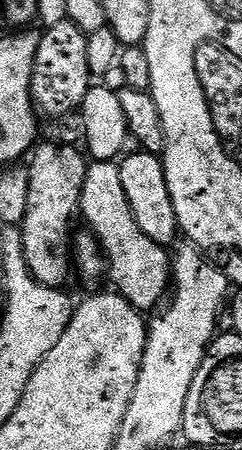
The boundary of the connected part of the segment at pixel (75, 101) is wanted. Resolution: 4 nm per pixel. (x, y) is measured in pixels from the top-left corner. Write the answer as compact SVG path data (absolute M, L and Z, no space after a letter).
M70 19L47 25L44 30L39 39L31 76L31 100L42 116L44 113L47 117L67 117L82 106L85 95L93 88L87 62L88 34Z

